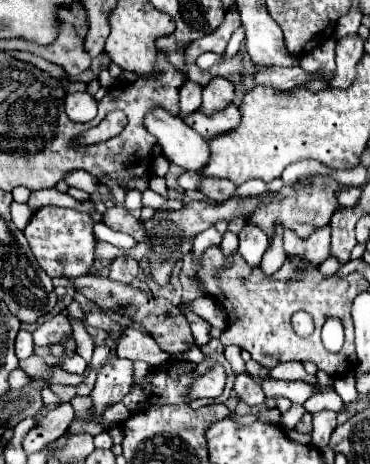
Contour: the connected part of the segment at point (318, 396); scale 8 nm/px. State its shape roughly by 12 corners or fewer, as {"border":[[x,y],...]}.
{"border":[[319,388],[304,404],[306,411],[339,412],[341,397]]}

